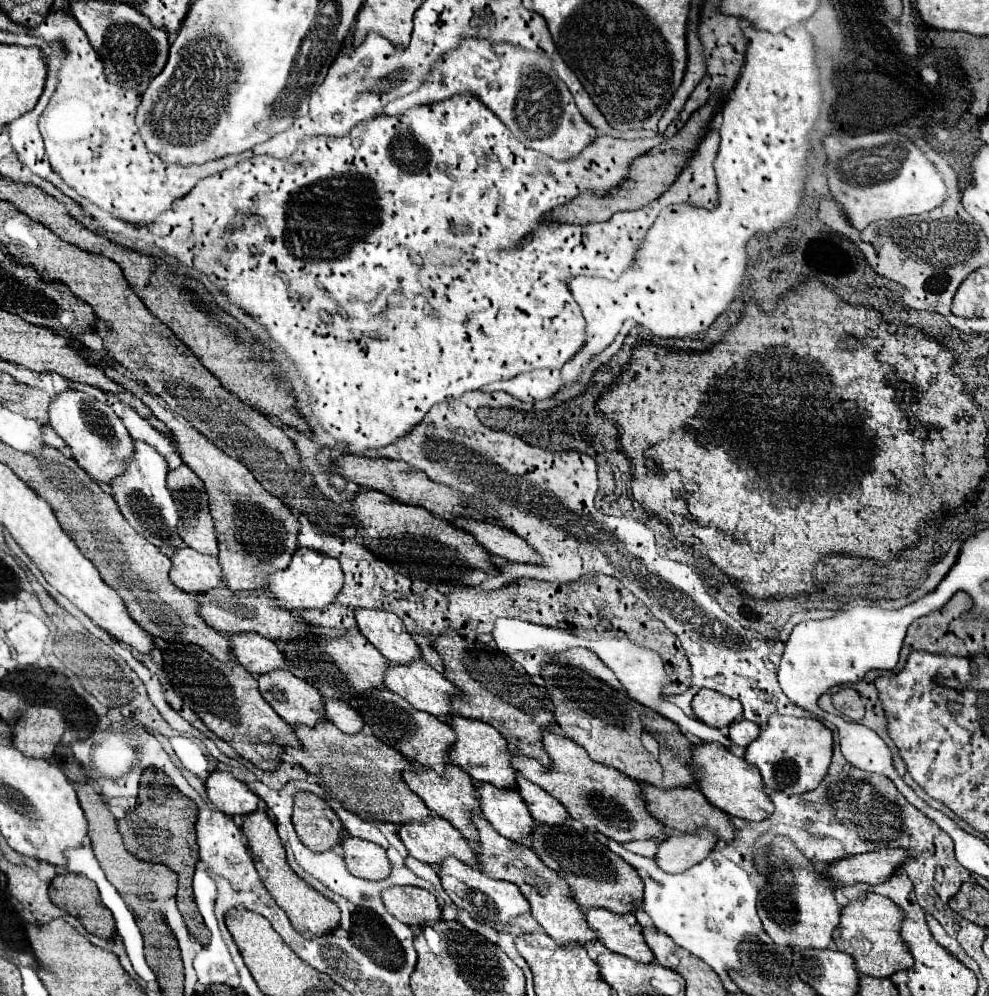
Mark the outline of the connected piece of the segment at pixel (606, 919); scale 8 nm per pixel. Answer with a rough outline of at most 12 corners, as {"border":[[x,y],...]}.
{"border":[[599,907],[585,911],[609,951],[651,963],[635,915],[617,915]]}

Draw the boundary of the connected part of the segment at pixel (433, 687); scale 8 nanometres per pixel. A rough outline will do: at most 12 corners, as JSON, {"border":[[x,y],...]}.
{"border":[[423,659],[391,665],[385,687],[451,723],[459,689]]}

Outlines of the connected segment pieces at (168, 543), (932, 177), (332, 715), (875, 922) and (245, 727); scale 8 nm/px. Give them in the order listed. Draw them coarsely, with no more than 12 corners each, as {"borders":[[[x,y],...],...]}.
{"borders":[[[135,443],[111,483],[131,527],[165,551],[187,547],[167,489],[167,463]],[[895,131],[827,135],[855,229],[935,209],[945,183]],[[325,699],[325,715],[343,733],[365,727],[345,701]],[[867,895],[843,907],[839,951],[863,975],[911,969],[903,913]],[[167,643],[163,671],[209,731],[275,771],[301,747],[243,665]]]}

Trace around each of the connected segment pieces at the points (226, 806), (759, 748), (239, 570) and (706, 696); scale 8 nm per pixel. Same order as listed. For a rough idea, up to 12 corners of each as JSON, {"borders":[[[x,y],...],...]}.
{"borders":[[[229,771],[205,781],[209,801],[225,815],[247,815],[259,797]],[[771,715],[745,759],[767,789],[805,793],[829,769],[821,721]],[[117,369],[205,481],[231,591],[285,569],[297,517],[245,465]],[[711,689],[693,697],[693,713],[711,727],[729,727],[741,703]]]}

